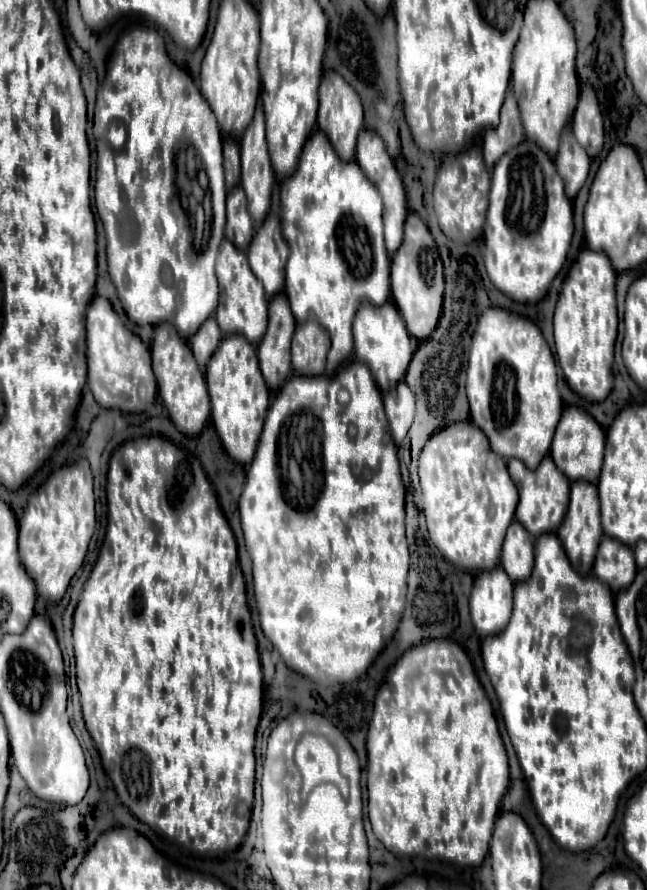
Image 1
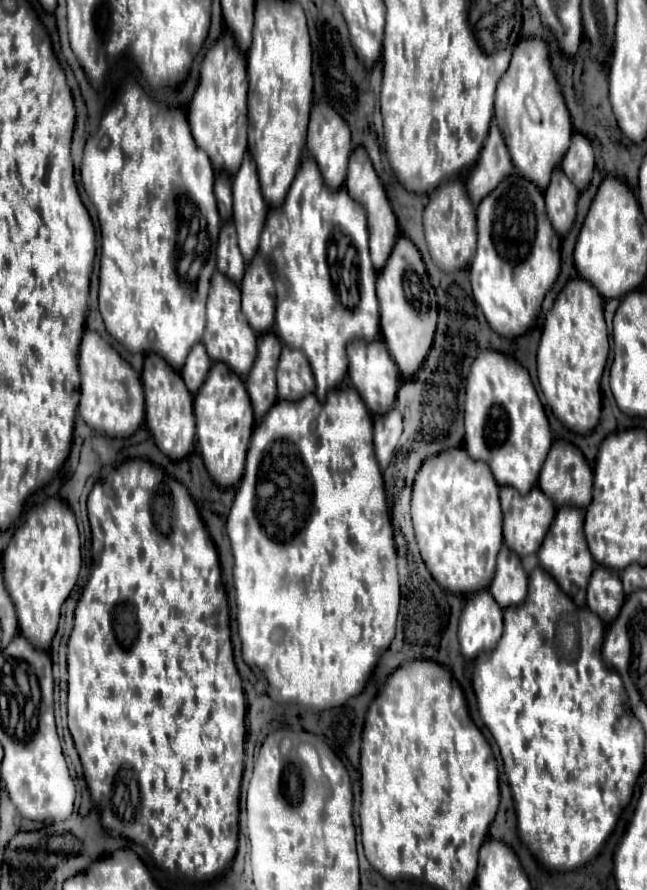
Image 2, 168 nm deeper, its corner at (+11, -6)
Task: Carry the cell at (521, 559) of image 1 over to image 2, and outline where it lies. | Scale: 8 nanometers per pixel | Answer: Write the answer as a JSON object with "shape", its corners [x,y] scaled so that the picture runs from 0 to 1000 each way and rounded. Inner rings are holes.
{"shape":[[[774,615],[768,626],[768,644],[756,660],[756,666],[771,678],[774,684],[781,682],[802,682],[815,669],[815,644],[805,635],[805,628],[787,615]]]}

